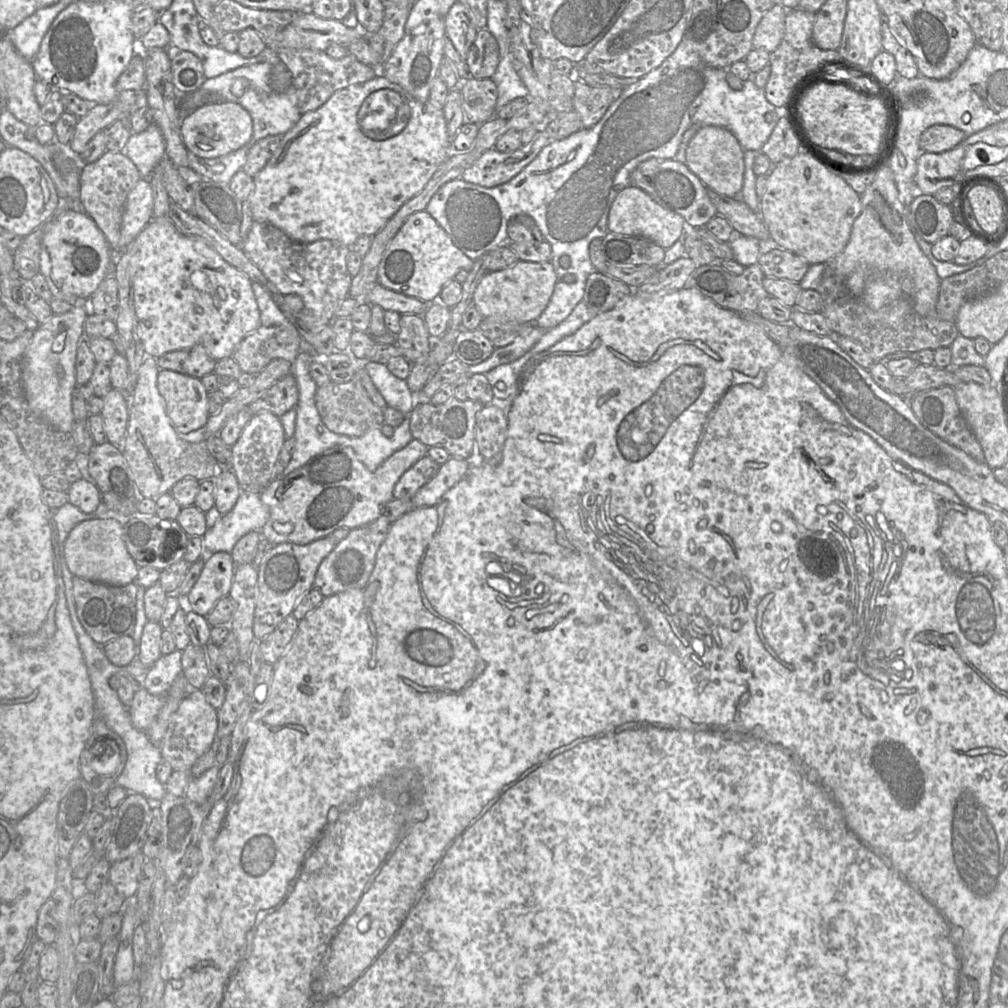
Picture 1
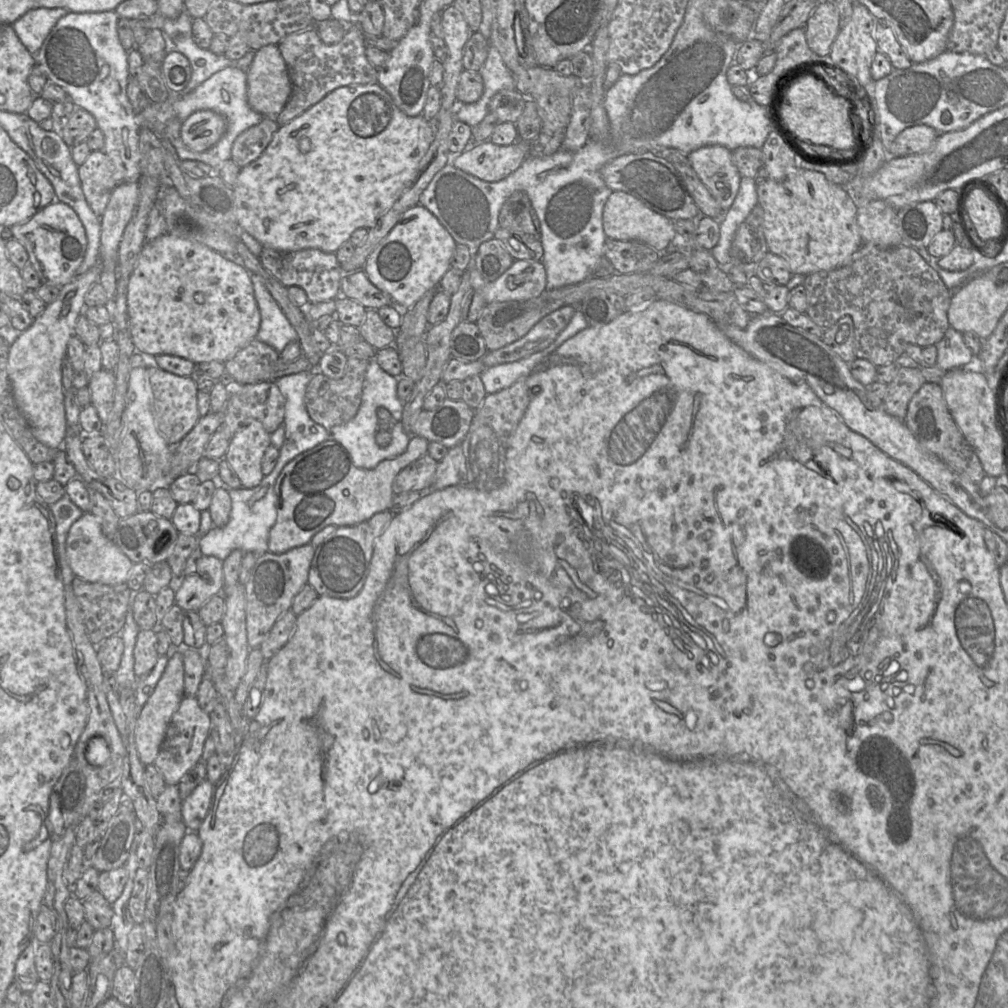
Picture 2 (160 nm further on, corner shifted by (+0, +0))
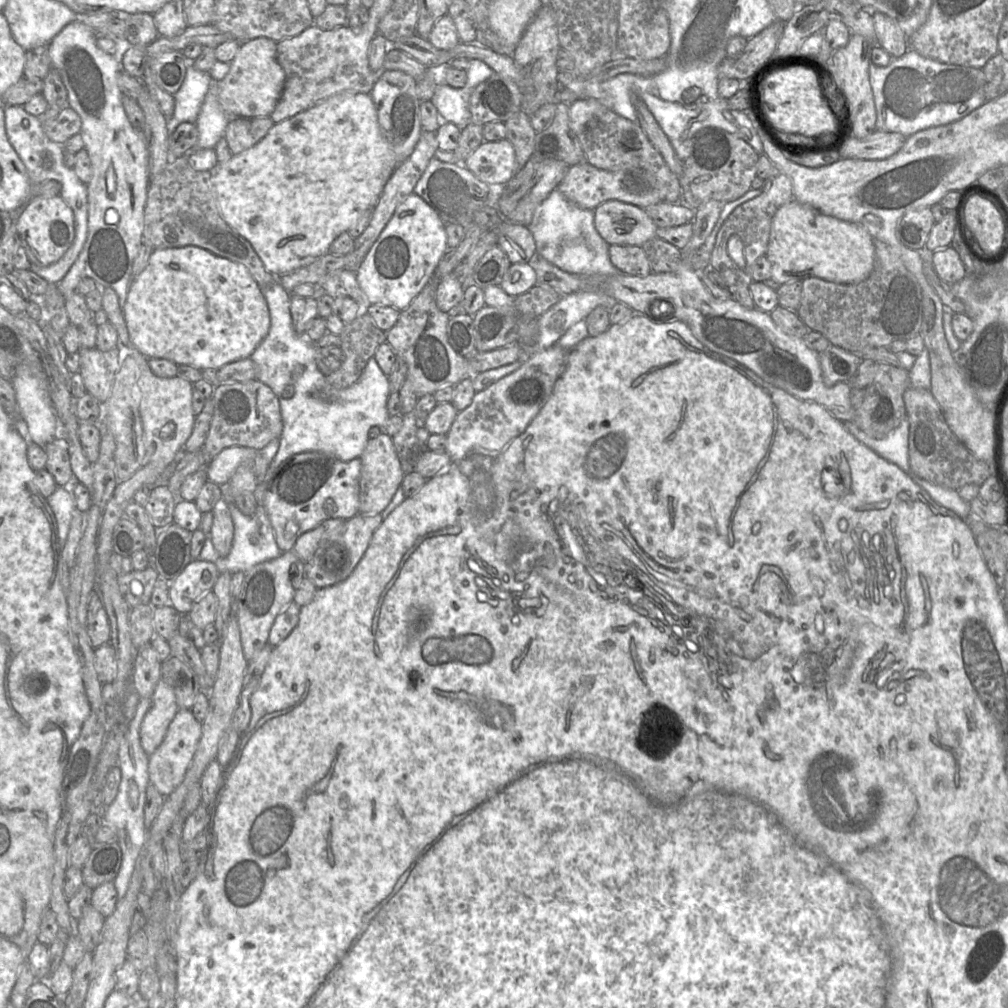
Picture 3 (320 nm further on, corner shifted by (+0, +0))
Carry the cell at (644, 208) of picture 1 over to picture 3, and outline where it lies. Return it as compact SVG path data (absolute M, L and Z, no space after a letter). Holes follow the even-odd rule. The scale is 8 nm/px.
M608 200L596 207L594 224L609 245L642 246L657 237L658 227L644 209L619 200Z

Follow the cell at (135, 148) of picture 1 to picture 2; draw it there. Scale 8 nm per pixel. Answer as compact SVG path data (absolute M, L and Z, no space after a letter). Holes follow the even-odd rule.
M230 66L216 72L187 94L181 95L180 93L171 93L165 101L151 103L138 116L139 126L151 129L158 137L164 136L165 125L170 119L178 118L180 121L183 121L192 113L199 110L212 110L223 115L228 123L225 134L214 146L203 152L196 152L189 149L182 140L178 141L178 146L173 147L180 160L196 160L204 162L211 166L214 172L217 172L226 160L231 159L232 145L237 136L249 127L260 123L263 118L265 118L248 105L246 70Z

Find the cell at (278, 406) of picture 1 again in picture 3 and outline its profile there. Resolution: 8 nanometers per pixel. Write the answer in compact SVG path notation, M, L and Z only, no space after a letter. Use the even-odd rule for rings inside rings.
M258 380L217 384L211 400L214 407L213 417L201 449L207 463L225 448L239 446L260 451L274 439L280 439L283 421L279 399L266 384Z

